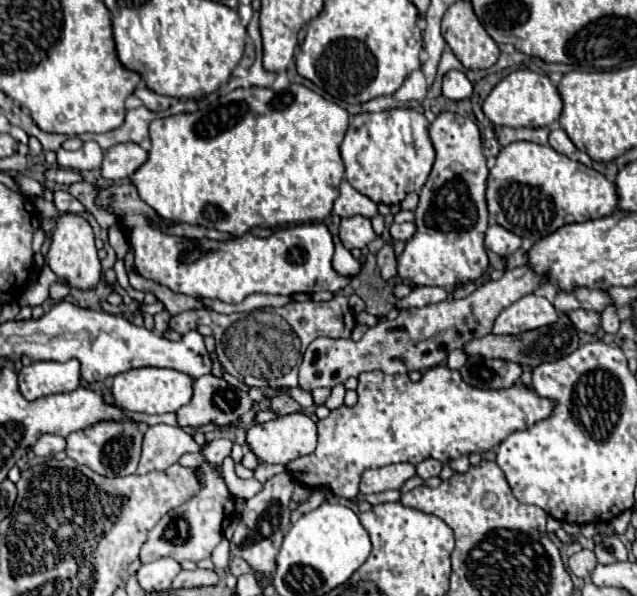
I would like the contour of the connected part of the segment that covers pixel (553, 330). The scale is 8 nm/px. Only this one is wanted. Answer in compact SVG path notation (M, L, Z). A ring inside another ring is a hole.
M559 313L559 321L535 331L527 331L527 333L519 333L519 335L495 335L489 333L481 339L471 339L471 343L463 345L463 353L467 357L485 357L485 359L503 359L503 361L513 361L519 363L521 367L531 367L535 369L539 363L547 363L547 361L555 361L561 359L565 355L569 355L571 351L575 351L579 347L579 337L577 337L577 329L573 327L573 323L569 321L569 317L565 313Z

